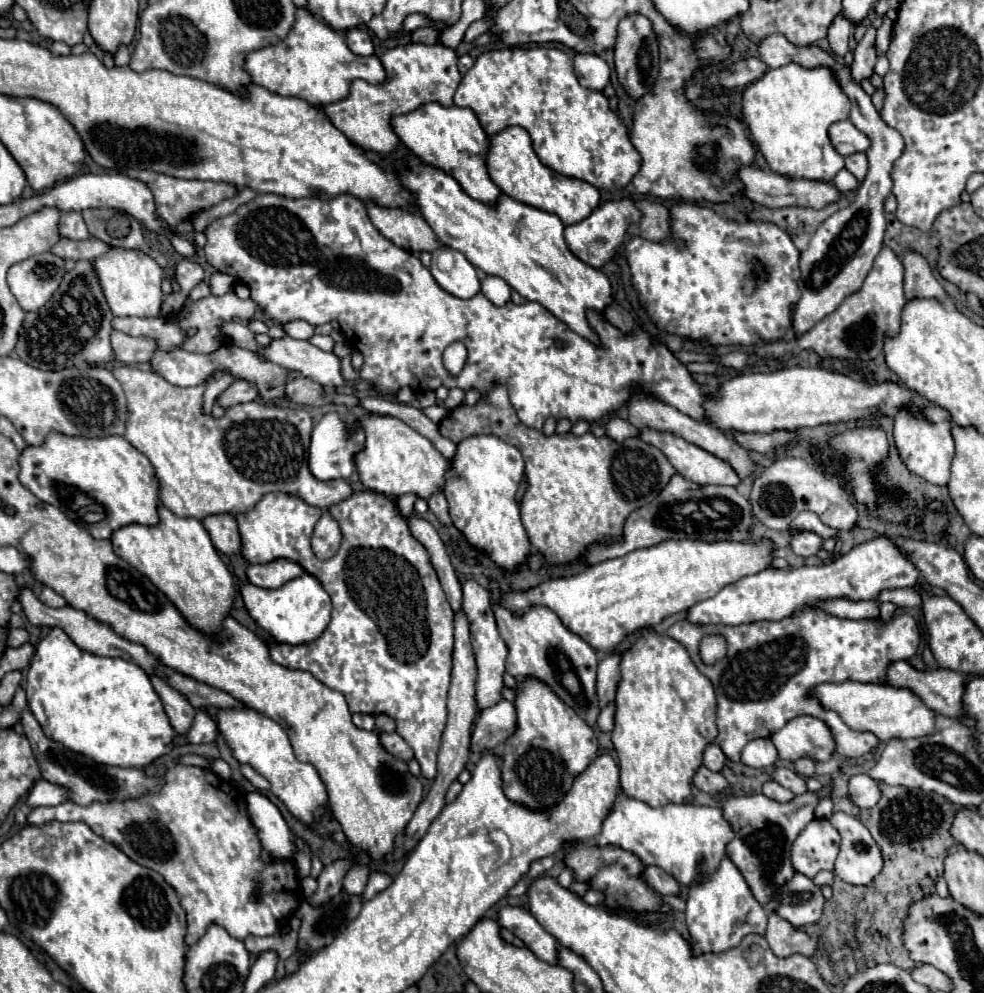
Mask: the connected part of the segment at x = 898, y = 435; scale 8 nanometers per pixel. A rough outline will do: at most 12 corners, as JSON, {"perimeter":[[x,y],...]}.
{"perimeter":[[906,411],[894,443],[908,471],[946,485],[954,459],[950,419]]}

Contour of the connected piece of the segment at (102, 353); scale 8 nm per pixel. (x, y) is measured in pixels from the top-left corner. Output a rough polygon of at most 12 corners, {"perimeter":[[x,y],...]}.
{"perimeter":[[76,261],[16,343],[46,371],[110,363],[114,313]]}

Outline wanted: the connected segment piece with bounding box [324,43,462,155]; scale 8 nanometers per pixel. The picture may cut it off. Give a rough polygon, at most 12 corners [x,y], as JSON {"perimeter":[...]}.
{"perimeter":[[410,43],[380,57],[386,83],[354,81],[324,107],[358,147],[394,153],[392,117],[452,107],[456,53]]}

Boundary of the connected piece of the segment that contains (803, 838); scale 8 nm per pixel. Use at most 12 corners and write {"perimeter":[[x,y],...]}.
{"perimeter":[[814,819],[792,845],[792,865],[834,871],[840,833]]}

